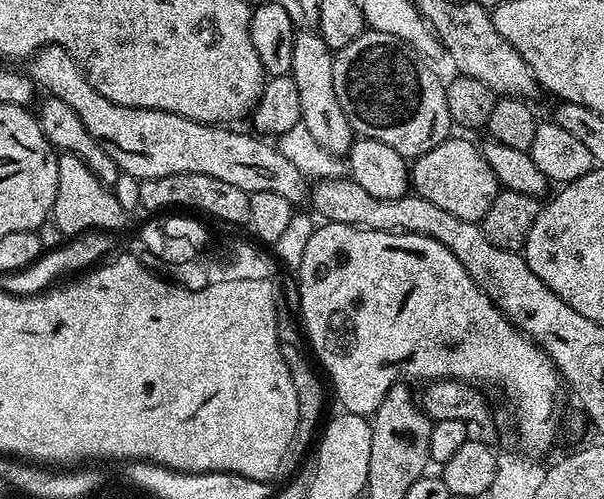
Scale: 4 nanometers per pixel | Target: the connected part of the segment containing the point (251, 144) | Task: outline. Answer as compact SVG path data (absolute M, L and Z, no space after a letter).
M44 44L39 51L28 57L27 75L33 79L42 93L59 98L71 106L71 110L79 116L79 122L87 126L89 133L97 139L97 143L111 154L118 169L124 175L132 176L134 181L140 182L151 178L167 178L171 174L207 174L207 178L219 178L219 182L228 182L231 186L239 186L244 192L258 192L271 190L275 194L283 194L295 206L300 205L307 196L307 177L297 169L294 163L280 154L279 150L268 139L260 135L248 136L245 132L232 132L232 127L218 126L216 124L200 124L197 120L188 120L179 114L165 112L161 108L136 108L123 106L103 98L95 86L85 77L85 73L71 58L67 50L58 44Z

